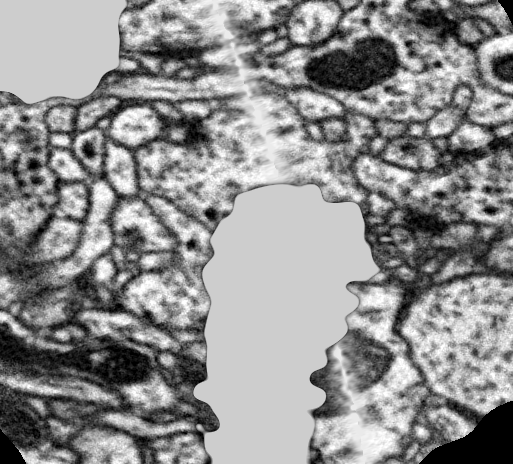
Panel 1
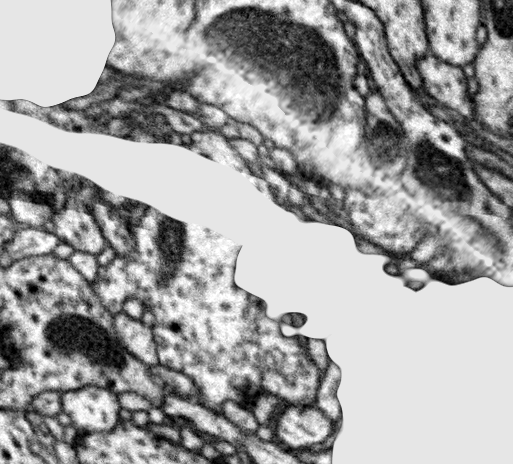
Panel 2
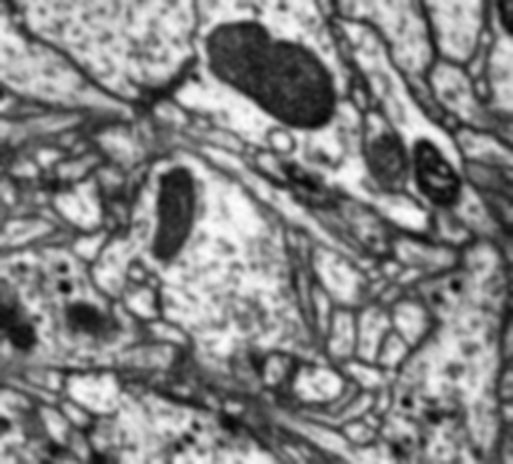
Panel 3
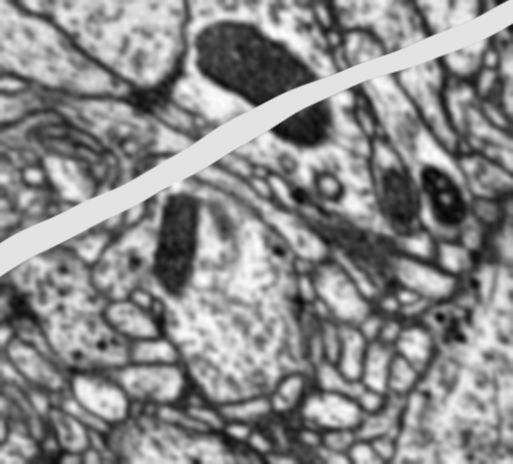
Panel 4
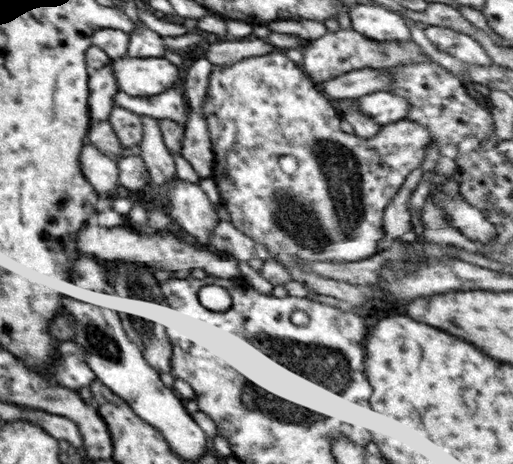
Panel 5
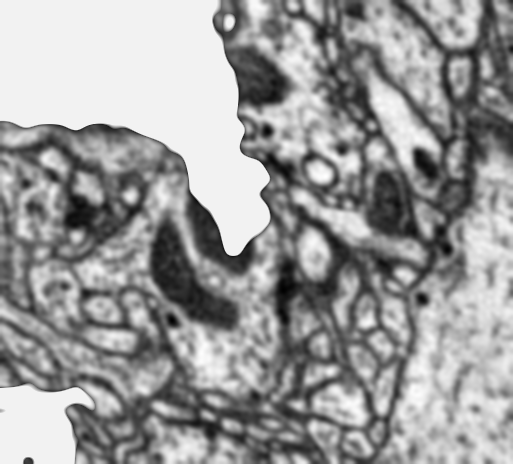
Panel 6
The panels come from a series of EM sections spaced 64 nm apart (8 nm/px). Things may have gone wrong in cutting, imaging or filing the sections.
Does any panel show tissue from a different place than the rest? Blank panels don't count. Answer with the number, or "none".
none

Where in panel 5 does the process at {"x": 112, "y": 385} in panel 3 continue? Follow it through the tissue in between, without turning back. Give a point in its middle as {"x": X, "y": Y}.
{"x": 379, "y": 24}

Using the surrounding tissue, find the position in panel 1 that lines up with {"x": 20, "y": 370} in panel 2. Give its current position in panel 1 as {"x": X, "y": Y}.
{"x": 392, "y": 8}

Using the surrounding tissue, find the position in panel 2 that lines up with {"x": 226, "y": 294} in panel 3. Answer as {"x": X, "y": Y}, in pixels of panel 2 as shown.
{"x": 221, "y": 337}

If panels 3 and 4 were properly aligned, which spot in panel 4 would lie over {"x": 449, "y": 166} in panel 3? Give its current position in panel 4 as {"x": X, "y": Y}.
{"x": 461, "y": 199}

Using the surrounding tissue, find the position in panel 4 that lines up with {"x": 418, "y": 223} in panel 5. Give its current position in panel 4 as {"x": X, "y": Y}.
{"x": 104, "y": 175}

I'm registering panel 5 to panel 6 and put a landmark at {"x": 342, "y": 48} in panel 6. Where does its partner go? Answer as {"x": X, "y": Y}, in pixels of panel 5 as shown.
{"x": 213, "y": 446}

